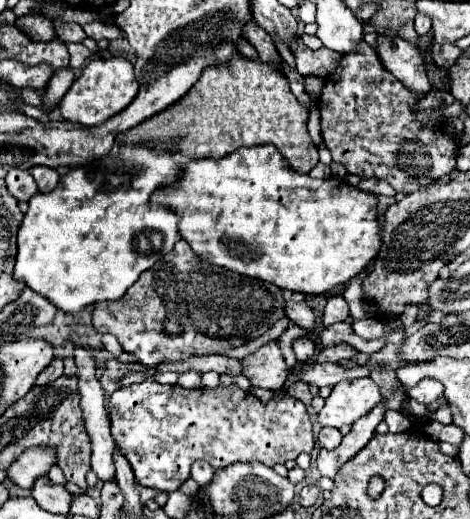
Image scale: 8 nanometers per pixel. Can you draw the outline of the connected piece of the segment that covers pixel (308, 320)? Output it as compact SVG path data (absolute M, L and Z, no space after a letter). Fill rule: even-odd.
M289 300L287 302L287 316L291 318L291 322L295 322L303 328L313 330L313 326L315 326L315 316L313 316L313 310L307 306L307 302Z

